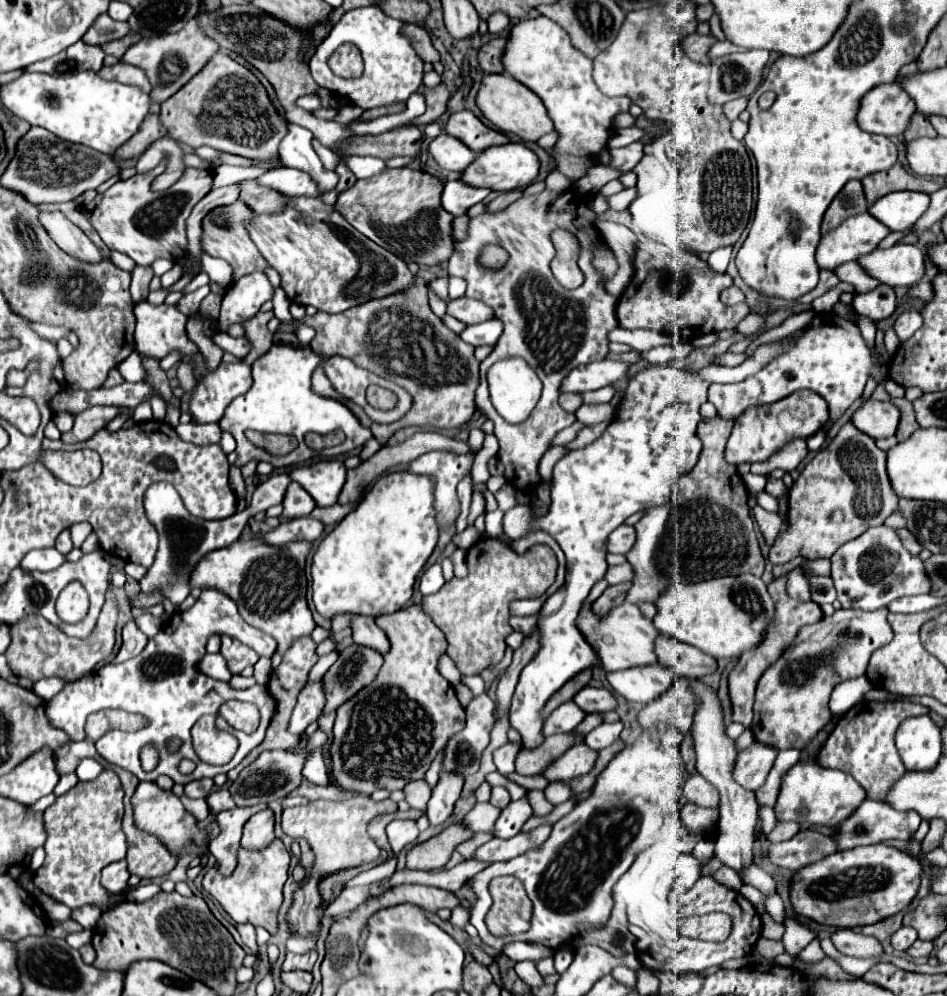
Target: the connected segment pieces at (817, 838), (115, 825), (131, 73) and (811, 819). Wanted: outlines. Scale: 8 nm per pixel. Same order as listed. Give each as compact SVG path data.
M804 830L786 842L772 844L768 850L768 858L778 868L802 870L808 864L814 864L834 852L838 852L838 842L832 836Z
M104 770L96 780L78 782L46 810L46 862L34 874L34 884L44 894L54 896L70 908L84 904L100 906L108 900L108 892L100 884L100 872L110 862L122 860L128 848L126 834L122 832L122 800L120 778L112 770Z
M118 62L114 66L102 66L100 76L106 80L118 80L122 84L132 84L132 86L140 86L146 94L152 92L150 80L146 80L146 72L142 72L142 68L126 64L126 62Z
M798 762L782 780L782 788L776 802L776 818L792 822L808 822L820 826L838 826L840 820L846 820L858 804L866 800L866 790L854 782L852 776L840 770L828 770L818 766L818 762Z

